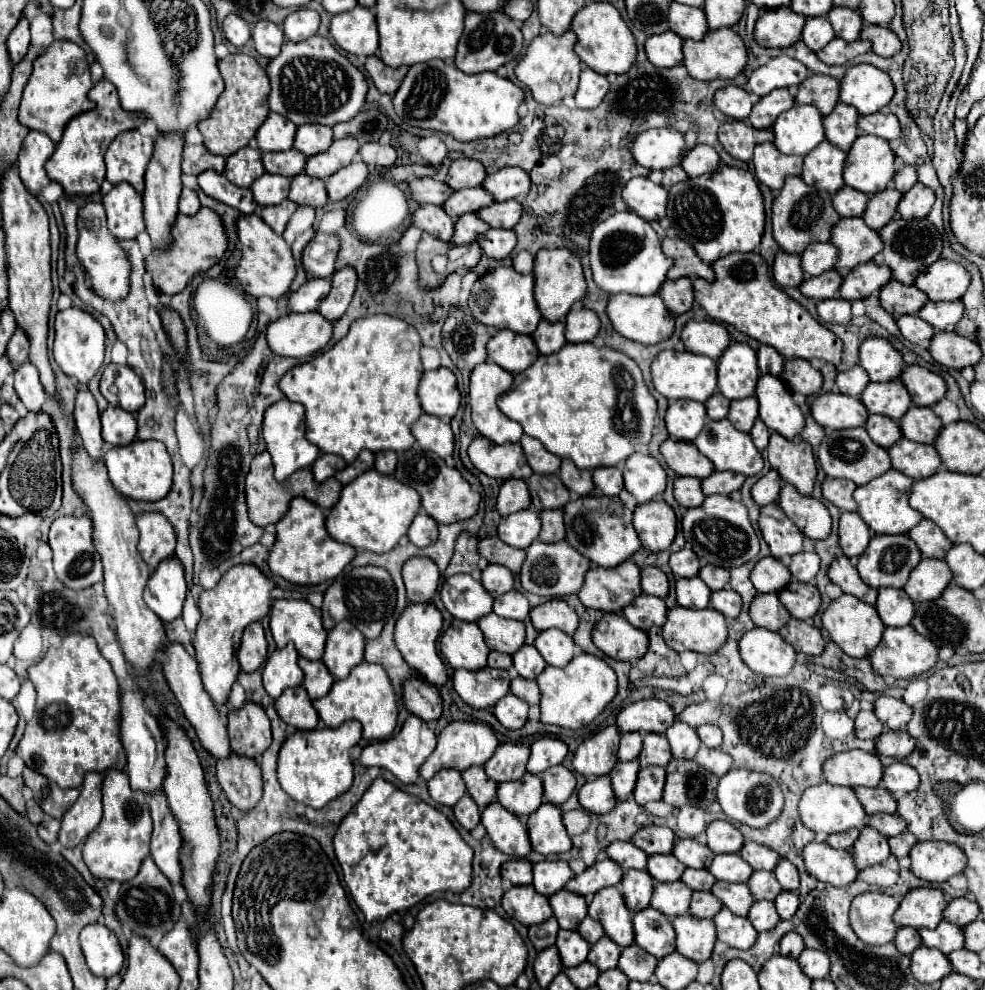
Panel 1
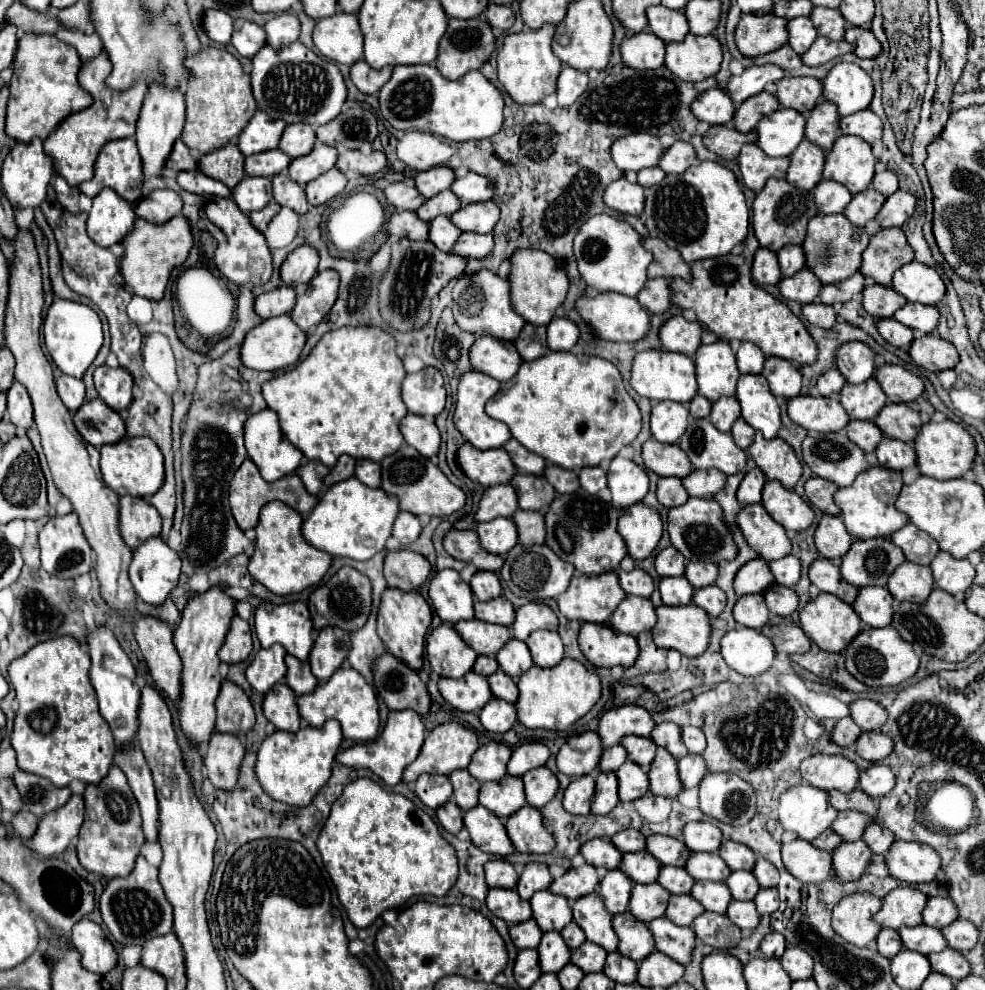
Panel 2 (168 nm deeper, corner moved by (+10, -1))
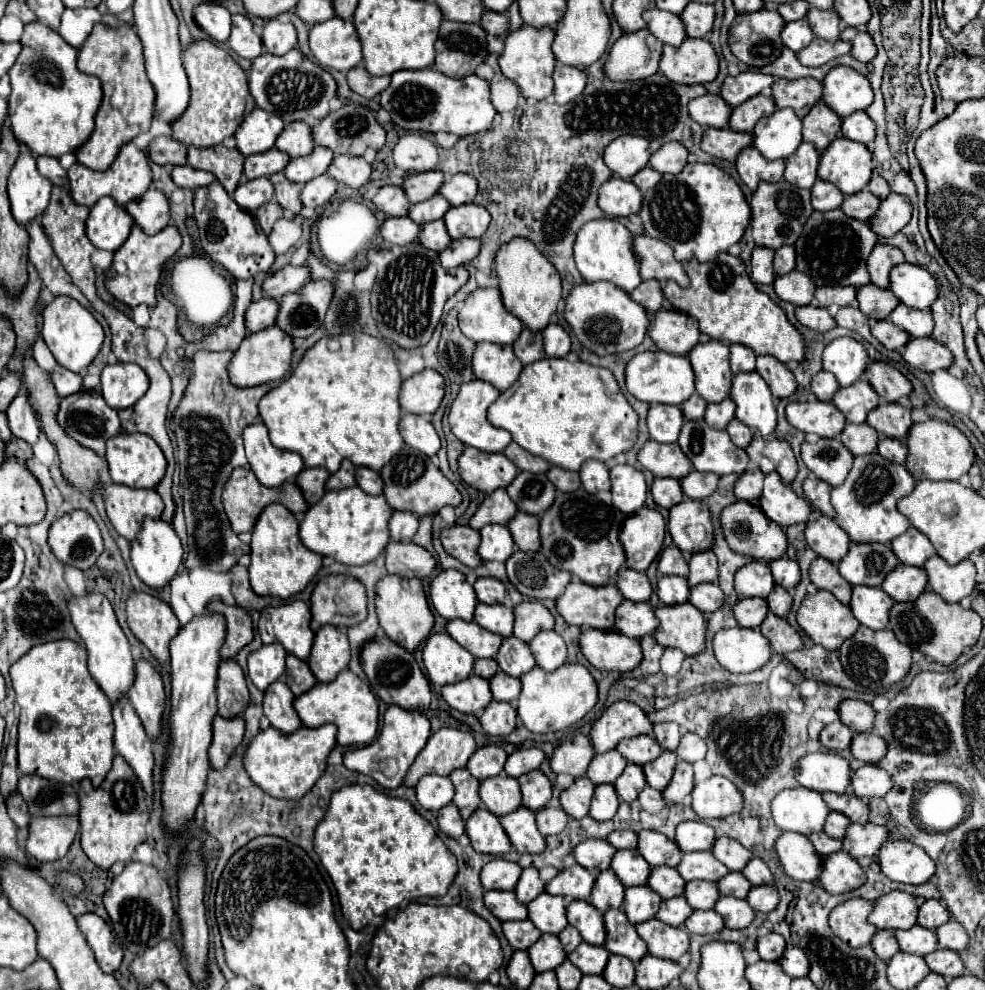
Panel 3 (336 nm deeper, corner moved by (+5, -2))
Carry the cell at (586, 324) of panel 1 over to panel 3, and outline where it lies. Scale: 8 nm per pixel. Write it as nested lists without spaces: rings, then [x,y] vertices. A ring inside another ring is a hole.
[[[550,323],[542,331],[542,335],[544,335],[546,357],[566,357],[568,355],[568,351],[570,351],[570,337],[558,323]]]

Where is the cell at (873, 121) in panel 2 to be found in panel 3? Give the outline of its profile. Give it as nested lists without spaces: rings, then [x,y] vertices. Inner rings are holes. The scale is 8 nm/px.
[[[856,111],[842,121],[842,135],[852,141],[868,143],[876,135],[876,125],[864,111]]]

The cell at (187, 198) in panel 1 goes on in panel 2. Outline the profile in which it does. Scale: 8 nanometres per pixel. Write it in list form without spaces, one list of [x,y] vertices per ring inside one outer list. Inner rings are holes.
[[[163,188],[163,190],[153,190],[149,192],[137,206],[135,212],[137,216],[153,222],[153,224],[163,224],[171,220],[175,214],[183,210],[183,200],[177,192]]]

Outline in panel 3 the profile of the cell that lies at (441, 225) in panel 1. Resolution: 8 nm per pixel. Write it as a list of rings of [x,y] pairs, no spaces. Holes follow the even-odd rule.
[[[388,217],[380,225],[380,235],[386,245],[408,245],[414,243],[420,233],[420,225],[416,225],[410,217]]]

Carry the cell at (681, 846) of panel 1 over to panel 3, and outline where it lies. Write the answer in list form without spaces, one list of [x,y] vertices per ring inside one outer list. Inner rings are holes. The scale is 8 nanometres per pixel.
[[[640,831],[638,833],[638,851],[648,861],[650,867],[668,865],[676,867],[682,859],[682,851],[674,841],[670,841],[666,835],[656,831]]]

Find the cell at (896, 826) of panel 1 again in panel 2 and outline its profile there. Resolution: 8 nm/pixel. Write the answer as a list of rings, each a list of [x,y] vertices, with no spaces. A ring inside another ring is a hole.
[[[839,812],[837,820],[833,822],[833,830],[843,838],[843,840],[859,840],[865,832],[865,826],[873,822],[867,814],[857,814],[857,812]]]

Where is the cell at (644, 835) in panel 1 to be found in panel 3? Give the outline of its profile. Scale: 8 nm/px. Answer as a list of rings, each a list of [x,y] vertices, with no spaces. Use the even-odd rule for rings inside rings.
[[[614,831],[606,837],[606,841],[616,849],[636,849],[638,837],[634,831]]]

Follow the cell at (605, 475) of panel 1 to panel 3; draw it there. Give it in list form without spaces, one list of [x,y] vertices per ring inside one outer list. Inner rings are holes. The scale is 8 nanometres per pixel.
[[[586,461],[580,469],[580,483],[590,493],[600,493],[610,489],[610,477],[608,467],[602,461]]]

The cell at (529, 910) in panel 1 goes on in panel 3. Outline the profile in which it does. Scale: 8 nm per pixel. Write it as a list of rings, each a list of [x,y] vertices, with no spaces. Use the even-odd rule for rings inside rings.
[[[486,891],[484,905],[492,911],[492,915],[500,921],[521,921],[528,919],[526,905],[516,901],[514,893],[508,891]]]

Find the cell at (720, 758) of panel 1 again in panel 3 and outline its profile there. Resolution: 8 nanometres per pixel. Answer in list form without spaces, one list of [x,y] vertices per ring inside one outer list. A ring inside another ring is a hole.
[[[678,761],[674,775],[670,779],[670,783],[666,785],[666,789],[662,791],[662,797],[670,803],[676,805],[680,803],[694,787],[694,773],[692,773],[692,765],[686,761]]]

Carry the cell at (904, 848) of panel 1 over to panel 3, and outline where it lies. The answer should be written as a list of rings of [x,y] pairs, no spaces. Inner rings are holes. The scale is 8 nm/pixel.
[[[852,823],[844,837],[850,839],[848,853],[854,859],[870,859],[888,839],[888,829],[884,825],[874,825],[874,823],[864,823],[864,825]]]

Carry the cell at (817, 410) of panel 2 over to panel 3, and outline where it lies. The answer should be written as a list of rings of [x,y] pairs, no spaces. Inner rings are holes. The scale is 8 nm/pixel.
[[[794,401],[786,407],[786,419],[802,433],[816,433],[818,437],[836,437],[842,433],[846,419],[832,403],[824,401]]]

